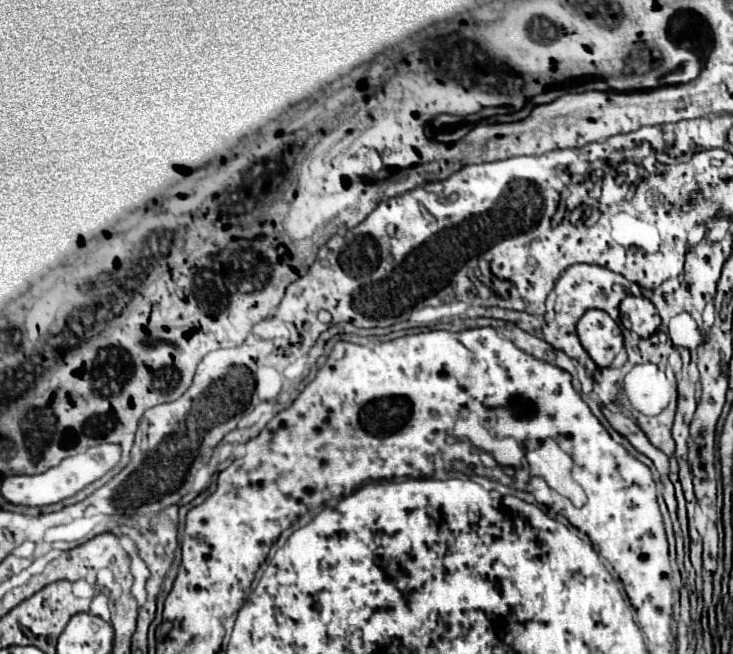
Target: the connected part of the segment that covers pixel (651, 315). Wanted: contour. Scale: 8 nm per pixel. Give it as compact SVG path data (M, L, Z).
M628 295L620 303L620 321L628 331L638 333L642 339L652 337L662 323L656 307L648 299L634 295Z

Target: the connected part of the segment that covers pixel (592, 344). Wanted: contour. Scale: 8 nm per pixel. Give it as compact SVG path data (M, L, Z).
M586 311L578 321L578 337L598 367L608 367L622 349L622 331L604 311Z

